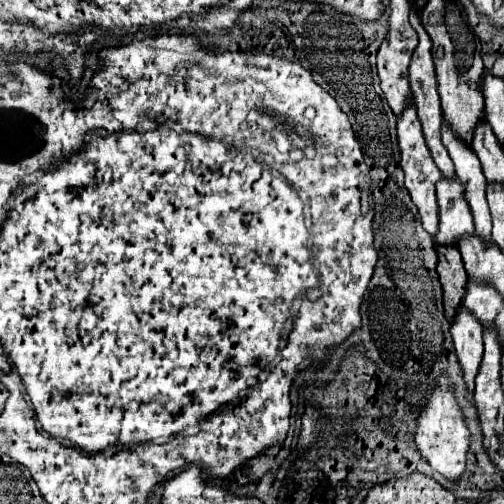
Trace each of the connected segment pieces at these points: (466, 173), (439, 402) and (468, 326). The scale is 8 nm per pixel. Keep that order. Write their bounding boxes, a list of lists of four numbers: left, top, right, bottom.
[[442,124,492,242],[416,376,470,482],[450,308,484,400]]

